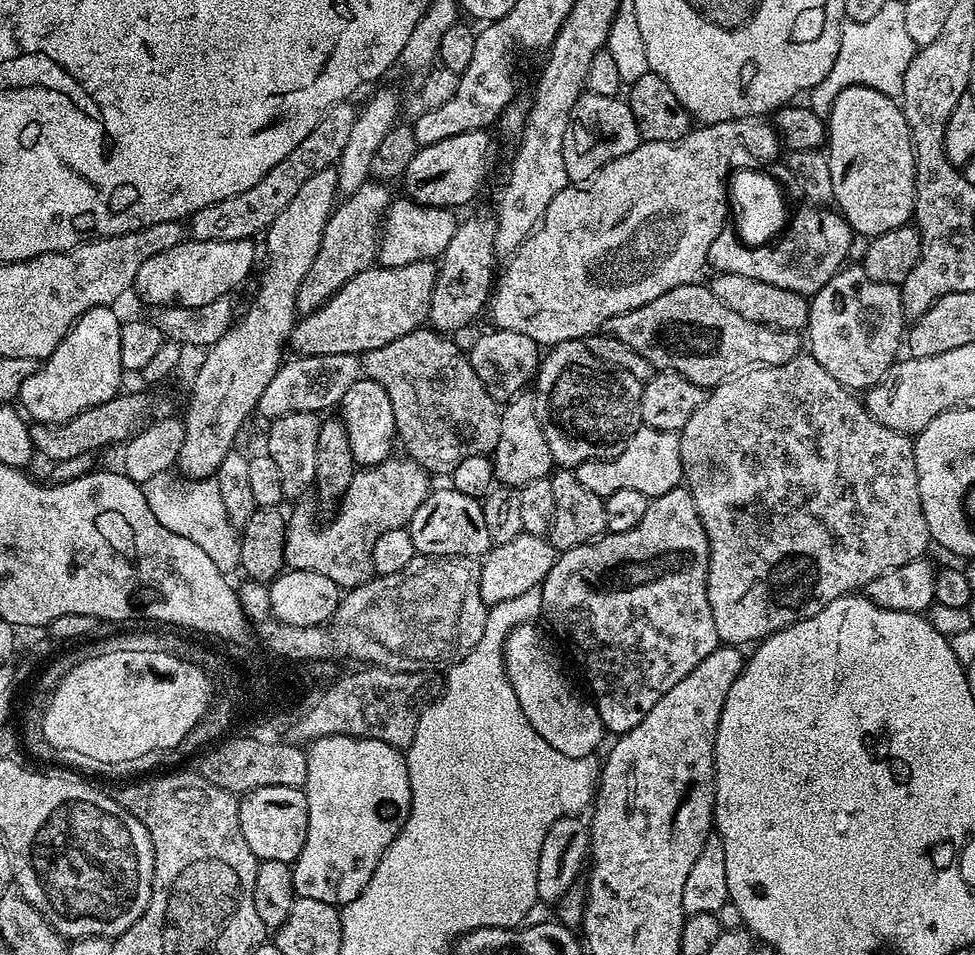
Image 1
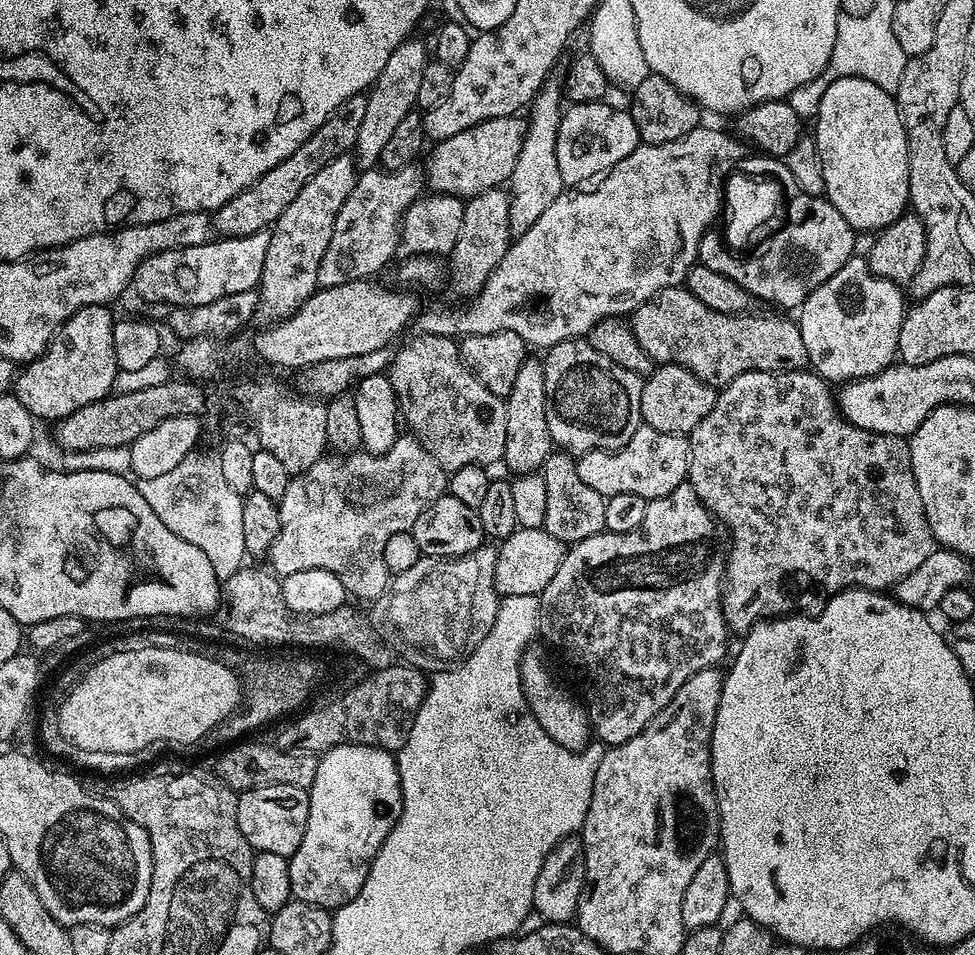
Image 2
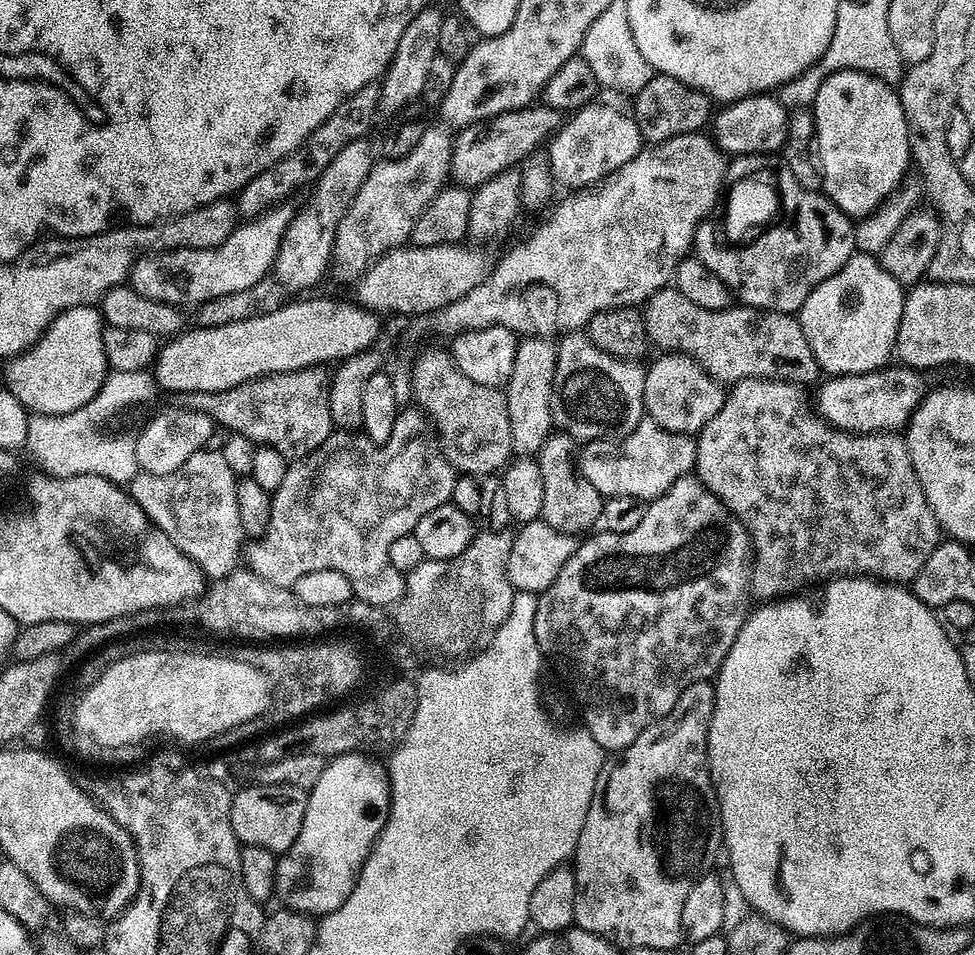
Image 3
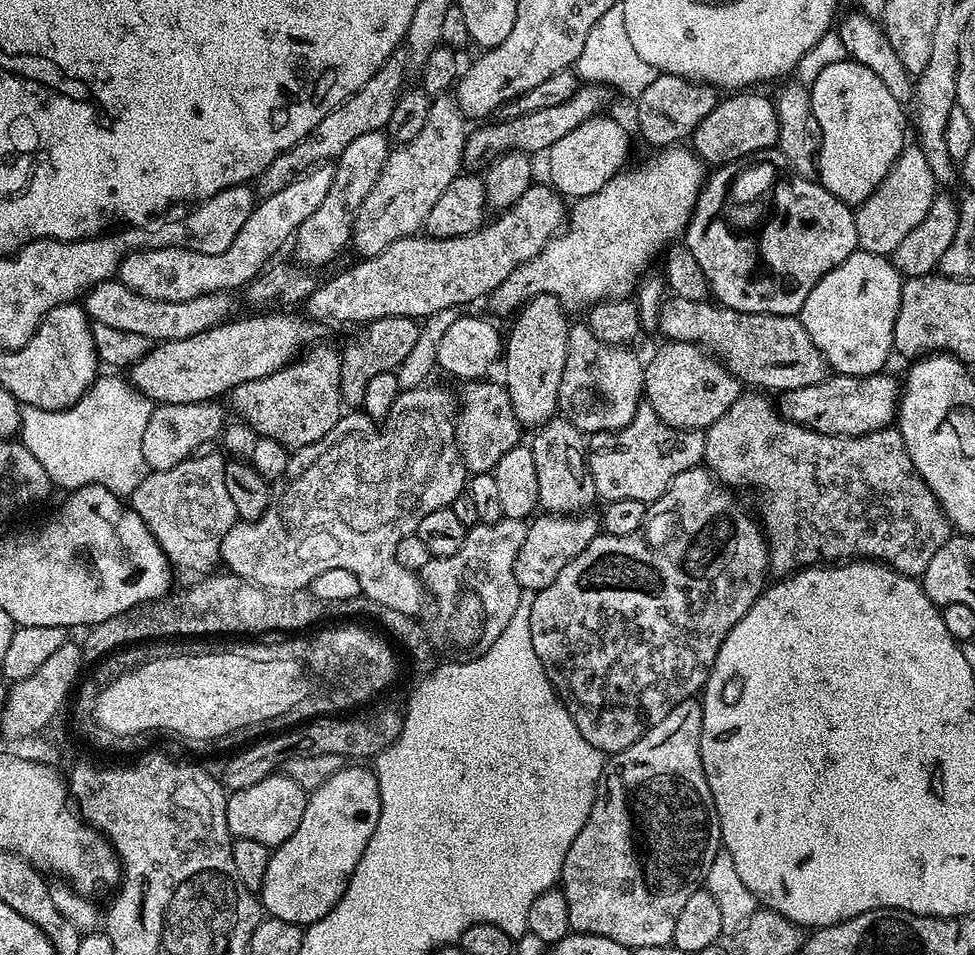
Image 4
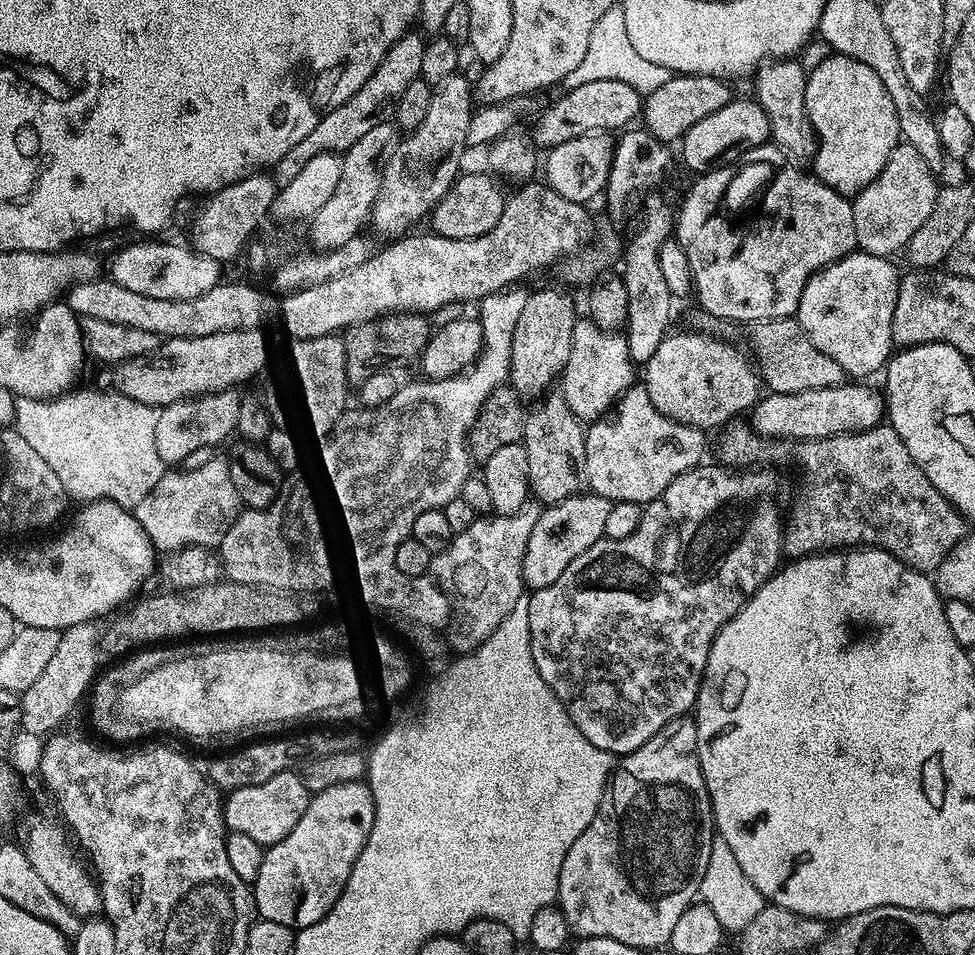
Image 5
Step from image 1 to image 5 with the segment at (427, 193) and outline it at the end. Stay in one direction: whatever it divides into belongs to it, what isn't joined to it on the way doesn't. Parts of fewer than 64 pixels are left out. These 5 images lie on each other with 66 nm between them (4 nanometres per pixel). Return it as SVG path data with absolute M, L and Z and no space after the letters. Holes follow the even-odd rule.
M599 79L574 86L535 117L536 129L530 132L530 136L537 149L550 150L562 142L570 142L570 138L578 138L593 130L624 130L629 127L630 120L641 115L641 93L636 92L634 86L626 85L626 82Z

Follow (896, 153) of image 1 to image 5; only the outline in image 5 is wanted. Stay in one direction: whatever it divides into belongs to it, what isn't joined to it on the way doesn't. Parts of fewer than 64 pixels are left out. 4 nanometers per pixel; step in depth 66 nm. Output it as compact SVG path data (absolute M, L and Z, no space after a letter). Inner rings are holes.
M828 55L808 72L806 110L816 131L818 147L815 175L842 195L852 198L874 182L886 166L891 151L901 143L898 114L882 78L862 62L849 56Z

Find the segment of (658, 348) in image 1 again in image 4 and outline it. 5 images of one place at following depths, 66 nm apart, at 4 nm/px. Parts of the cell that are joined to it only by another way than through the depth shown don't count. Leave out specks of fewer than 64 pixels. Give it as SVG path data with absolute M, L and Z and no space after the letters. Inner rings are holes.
M672 296L660 306L659 324L664 338L700 345L744 386L757 384L760 390L777 388L777 393L783 394L802 386L820 384L826 379L824 356L818 346L810 342L810 334L806 334L796 316L736 312L716 302Z

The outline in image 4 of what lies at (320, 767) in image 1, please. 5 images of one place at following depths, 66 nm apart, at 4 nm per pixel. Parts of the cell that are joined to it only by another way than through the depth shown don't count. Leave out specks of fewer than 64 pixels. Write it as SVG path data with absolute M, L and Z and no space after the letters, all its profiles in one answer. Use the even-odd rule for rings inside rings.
M345 766L311 792L298 830L271 849L258 899L271 919L307 926L318 922L342 898L380 817L375 771Z

